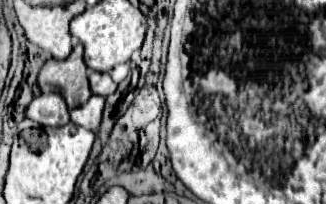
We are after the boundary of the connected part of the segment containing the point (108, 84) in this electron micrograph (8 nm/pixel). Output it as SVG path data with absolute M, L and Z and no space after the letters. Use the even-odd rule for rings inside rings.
M91 71L89 73L89 83L91 83L91 91L95 95L101 95L101 97L109 97L117 89L117 83L111 79L109 73Z

